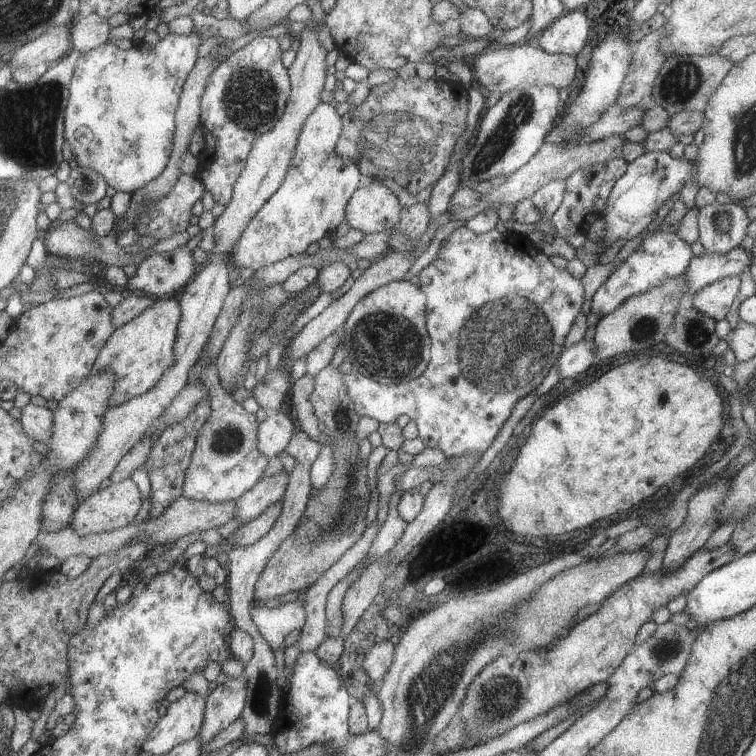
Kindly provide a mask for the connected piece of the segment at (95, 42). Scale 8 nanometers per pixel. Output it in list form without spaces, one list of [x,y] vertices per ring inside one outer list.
[[[98,14],[78,16],[69,26],[71,44],[78,52],[85,53],[110,41],[111,27],[107,18]]]

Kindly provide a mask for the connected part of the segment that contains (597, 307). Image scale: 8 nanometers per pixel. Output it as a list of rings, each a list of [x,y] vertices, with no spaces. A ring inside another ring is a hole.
[[[656,230],[649,232],[642,240],[642,244],[634,254],[630,254],[624,262],[619,263],[615,270],[608,276],[604,284],[596,290],[592,298],[591,310],[600,318],[609,315],[610,312],[620,307],[631,296],[642,294],[650,288],[660,286],[669,278],[685,274],[694,257],[692,245],[682,240],[678,233],[670,234]]]

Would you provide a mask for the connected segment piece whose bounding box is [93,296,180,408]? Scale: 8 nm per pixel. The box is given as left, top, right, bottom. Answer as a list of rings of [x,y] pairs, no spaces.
[[[177,296],[163,297],[156,300],[154,306],[144,310],[140,316],[117,327],[110,335],[93,364],[94,374],[110,372],[117,376],[116,387],[110,395],[109,408],[120,406],[127,400],[148,392],[173,366],[176,362],[174,342],[178,334],[178,322],[180,322],[180,305]]]

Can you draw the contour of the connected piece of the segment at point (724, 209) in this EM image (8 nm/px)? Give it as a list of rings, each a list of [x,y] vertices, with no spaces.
[[[719,201],[700,209],[699,241],[708,254],[726,254],[740,247],[749,235],[749,224],[744,206]]]

